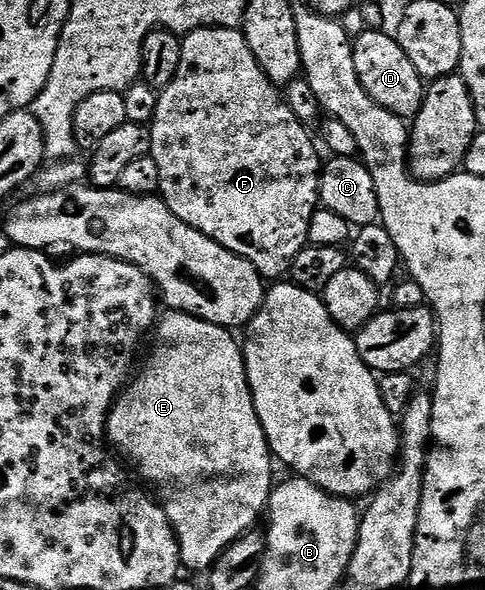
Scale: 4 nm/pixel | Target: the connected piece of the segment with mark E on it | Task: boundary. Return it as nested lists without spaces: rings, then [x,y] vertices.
[[[167,310],[157,320],[156,330],[152,335],[154,348],[151,349],[150,356],[147,357],[146,364],[142,367],[142,372],[139,375],[137,372],[129,380],[128,386],[115,399],[113,407],[110,408],[110,415],[106,418],[106,433],[113,450],[131,468],[134,466],[154,486],[155,492],[153,491],[153,494],[156,496],[157,502],[164,509],[168,521],[174,526],[174,535],[178,539],[178,548],[182,554],[182,567],[186,569],[191,567],[192,570],[202,571],[202,573],[209,572],[217,559],[226,552],[228,545],[232,545],[244,532],[251,530],[257,524],[254,522],[261,515],[263,518],[264,512],[267,510],[270,502],[270,493],[276,486],[276,478],[274,479],[274,467],[276,468],[276,463],[272,458],[270,442],[266,440],[264,429],[260,425],[260,417],[256,413],[256,405],[250,392],[250,382],[246,376],[244,351],[240,346],[239,340],[237,343],[230,335],[233,334],[227,328],[220,325],[212,325],[208,321],[204,321],[201,317],[186,315],[183,311]]]

